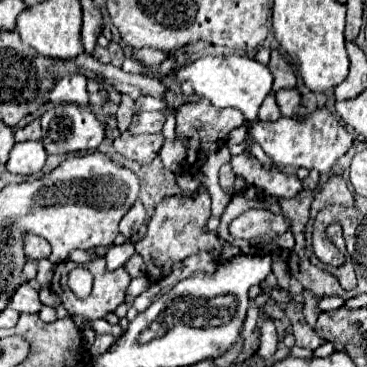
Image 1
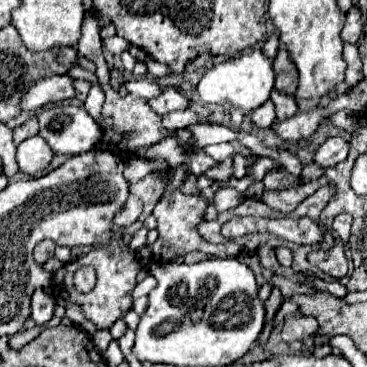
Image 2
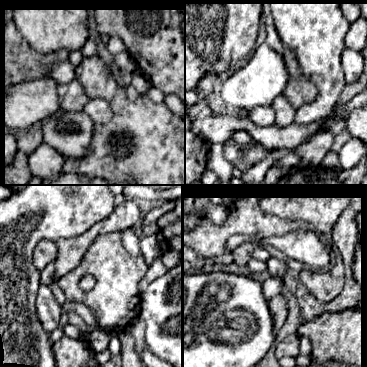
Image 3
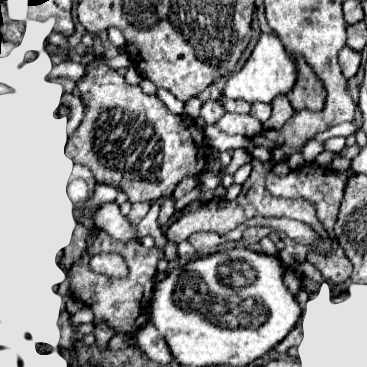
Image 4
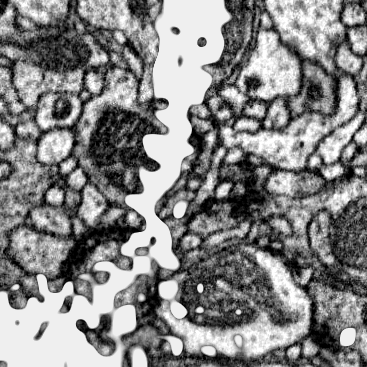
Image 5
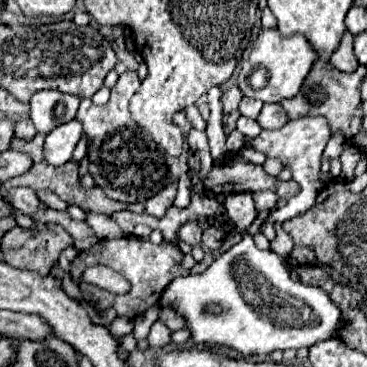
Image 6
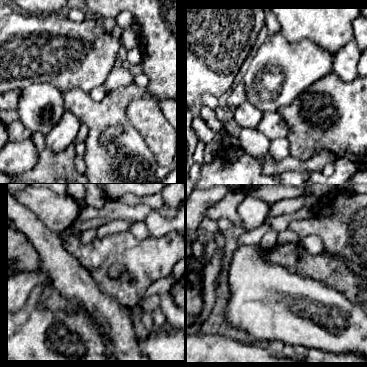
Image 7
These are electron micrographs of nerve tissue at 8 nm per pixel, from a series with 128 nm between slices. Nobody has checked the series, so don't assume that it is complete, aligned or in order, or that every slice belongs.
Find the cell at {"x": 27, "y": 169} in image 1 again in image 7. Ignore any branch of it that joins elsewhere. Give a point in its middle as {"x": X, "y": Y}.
{"x": 65, "y": 134}

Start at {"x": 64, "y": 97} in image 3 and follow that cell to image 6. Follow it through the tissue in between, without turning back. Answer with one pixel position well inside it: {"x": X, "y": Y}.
{"x": 74, "y": 59}

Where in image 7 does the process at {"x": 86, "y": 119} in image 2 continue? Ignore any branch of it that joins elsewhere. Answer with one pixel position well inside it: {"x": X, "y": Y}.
{"x": 41, "y": 105}

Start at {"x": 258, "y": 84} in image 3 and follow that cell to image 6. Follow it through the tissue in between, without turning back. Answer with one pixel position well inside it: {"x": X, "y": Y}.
{"x": 289, "y": 60}

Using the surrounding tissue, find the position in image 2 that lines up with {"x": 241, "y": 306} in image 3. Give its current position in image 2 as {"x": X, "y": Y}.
{"x": 247, "y": 292}

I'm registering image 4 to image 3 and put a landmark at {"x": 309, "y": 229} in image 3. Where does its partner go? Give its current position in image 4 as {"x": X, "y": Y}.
{"x": 315, "y": 215}

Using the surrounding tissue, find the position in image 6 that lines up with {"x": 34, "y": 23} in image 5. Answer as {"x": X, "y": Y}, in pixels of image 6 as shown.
{"x": 34, "y": 23}

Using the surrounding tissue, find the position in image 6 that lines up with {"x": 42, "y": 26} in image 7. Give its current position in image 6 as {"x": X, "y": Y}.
{"x": 50, "y": 27}

